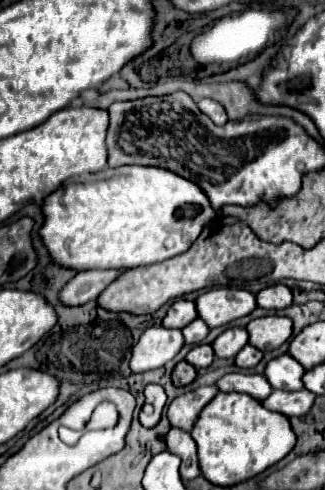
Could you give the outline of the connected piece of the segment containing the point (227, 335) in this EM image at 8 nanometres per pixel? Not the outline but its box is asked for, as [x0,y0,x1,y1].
[213,328,247,358]

